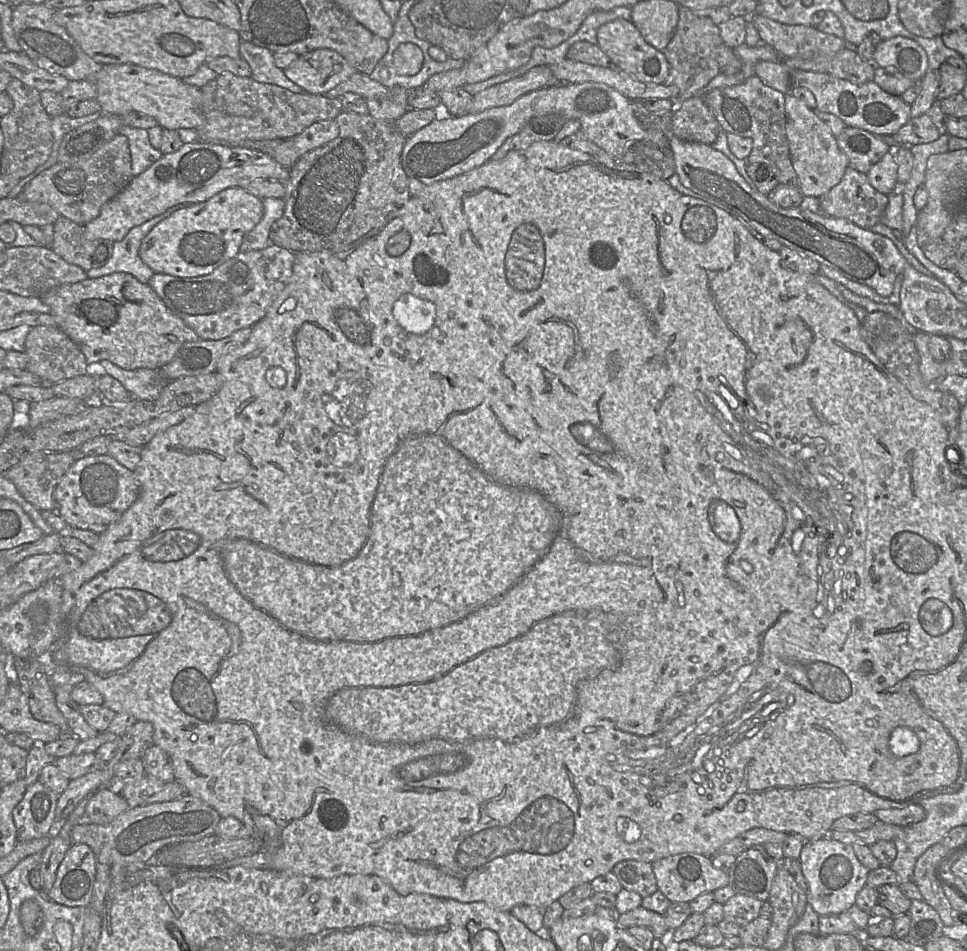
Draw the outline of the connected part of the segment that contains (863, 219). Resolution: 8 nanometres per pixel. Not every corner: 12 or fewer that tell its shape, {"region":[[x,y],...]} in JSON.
{"region":[[850,166],[818,199],[825,215],[863,229],[879,223],[888,195]]}

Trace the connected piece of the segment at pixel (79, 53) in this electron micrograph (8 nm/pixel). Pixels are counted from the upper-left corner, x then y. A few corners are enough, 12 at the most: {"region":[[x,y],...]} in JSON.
{"region":[[44,3],[12,8],[21,51],[40,68],[92,79],[103,64]]}

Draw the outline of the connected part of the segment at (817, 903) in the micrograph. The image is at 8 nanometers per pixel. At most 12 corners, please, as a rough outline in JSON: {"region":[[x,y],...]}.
{"region":[[805,841],[799,861],[819,916],[855,904],[869,870],[852,846]]}

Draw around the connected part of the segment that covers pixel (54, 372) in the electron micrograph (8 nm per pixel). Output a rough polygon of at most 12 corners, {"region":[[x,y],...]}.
{"region":[[57,326],[31,327],[26,370],[53,385],[94,374]]}

